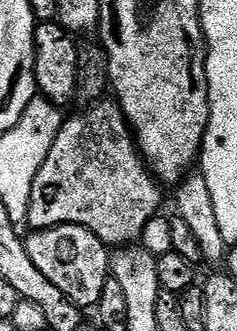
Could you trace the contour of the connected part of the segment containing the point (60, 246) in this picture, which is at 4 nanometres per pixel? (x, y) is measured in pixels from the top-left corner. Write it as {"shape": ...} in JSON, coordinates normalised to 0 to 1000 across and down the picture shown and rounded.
{"shape":[[[249,677],[236,689],[165,689],[118,704],[101,716],[105,752],[165,828],[215,852],[215,864],[236,864],[304,918],[321,918],[346,937],[388,934],[418,912],[435,882],[435,864],[464,846],[464,752],[384,695],[333,689],[321,677]]]}

